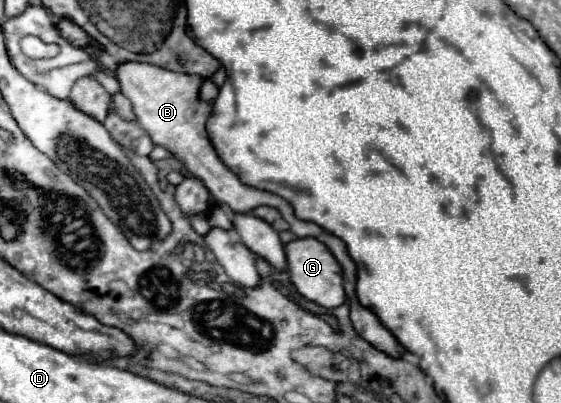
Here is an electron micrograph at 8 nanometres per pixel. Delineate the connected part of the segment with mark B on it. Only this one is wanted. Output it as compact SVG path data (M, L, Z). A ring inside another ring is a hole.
M126 62L116 70L116 78L120 82L122 94L132 102L138 124L150 134L154 144L168 148L178 160L182 160L186 164L186 168L190 170L190 174L200 178L206 184L206 188L210 190L210 194L214 196L216 202L226 202L234 212L250 212L250 210L254 210L256 206L262 206L262 204L272 206L272 208L280 210L284 220L290 224L290 230L298 238L322 240L322 244L326 244L330 248L330 252L334 254L338 264L342 264L344 290L346 290L346 296L348 296L348 302L350 302L350 320L352 320L356 332L364 340L374 344L376 348L384 350L386 354L390 354L390 356L400 354L402 348L396 342L396 338L382 326L378 316L372 310L364 308L356 298L356 264L348 256L346 244L340 238L336 238L334 234L322 230L318 224L298 220L294 216L292 204L288 204L282 196L266 192L266 190L250 188L248 184L242 184L242 180L238 180L238 176L234 176L234 172L230 172L230 168L226 168L226 164L222 164L222 158L214 152L214 146L210 144L210 138L208 138L208 132L206 132L206 122L212 116L212 106L206 100L200 98L200 88L202 88L202 82L204 82L200 76L172 72L172 70L152 66L152 64Z

